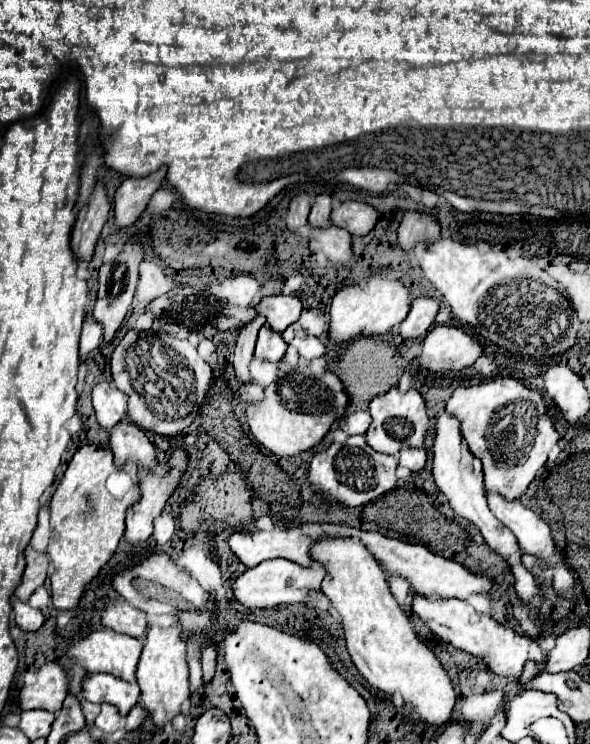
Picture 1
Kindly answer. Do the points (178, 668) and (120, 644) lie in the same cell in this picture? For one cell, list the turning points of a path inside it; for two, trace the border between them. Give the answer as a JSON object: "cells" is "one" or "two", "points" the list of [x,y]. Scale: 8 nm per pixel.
{"cells":"two","points":[[135,679],[137,664],[143,649],[142,639]]}

